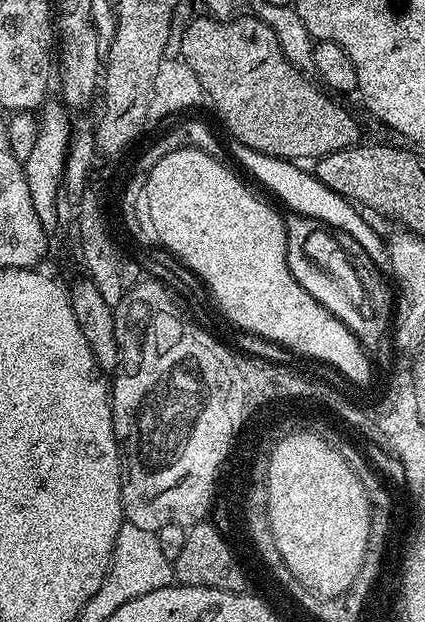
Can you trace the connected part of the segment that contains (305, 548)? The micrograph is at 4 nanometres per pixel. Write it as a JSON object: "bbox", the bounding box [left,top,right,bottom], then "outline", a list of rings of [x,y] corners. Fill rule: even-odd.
{"bbox":[266,434,371,596],"outline":[[[318,434],[315,439],[311,437],[288,439],[273,454],[269,465],[272,468],[272,472],[267,475],[266,481],[268,489],[268,519],[272,529],[273,539],[276,541],[277,549],[281,551],[281,557],[284,558],[285,564],[289,565],[289,570],[293,573],[293,576],[297,577],[297,580],[301,581],[302,585],[305,585],[316,596],[344,596],[346,591],[353,585],[353,579],[357,577],[357,571],[362,567],[362,559],[370,537],[371,507],[361,481],[354,475],[354,469],[347,462],[338,458],[338,455],[336,455],[336,447],[330,442],[327,444],[326,438],[322,434]]]}

